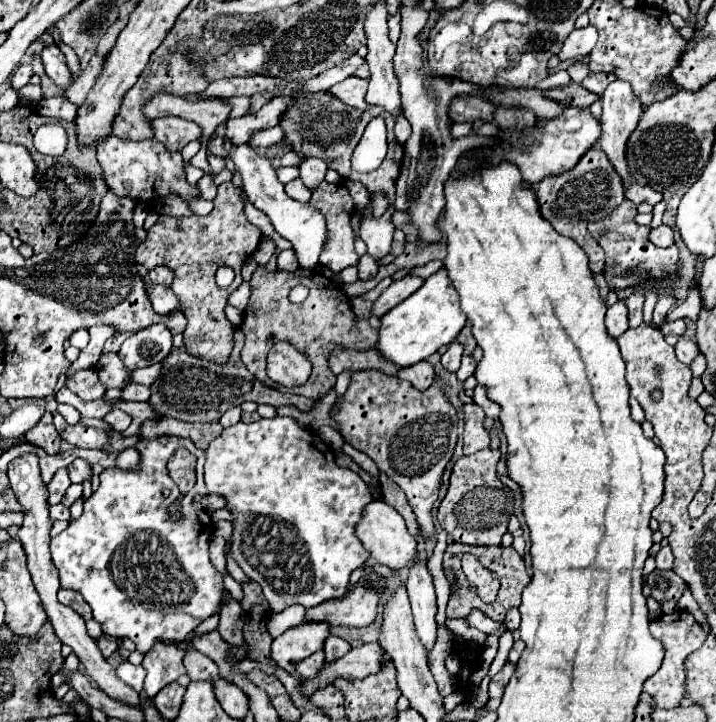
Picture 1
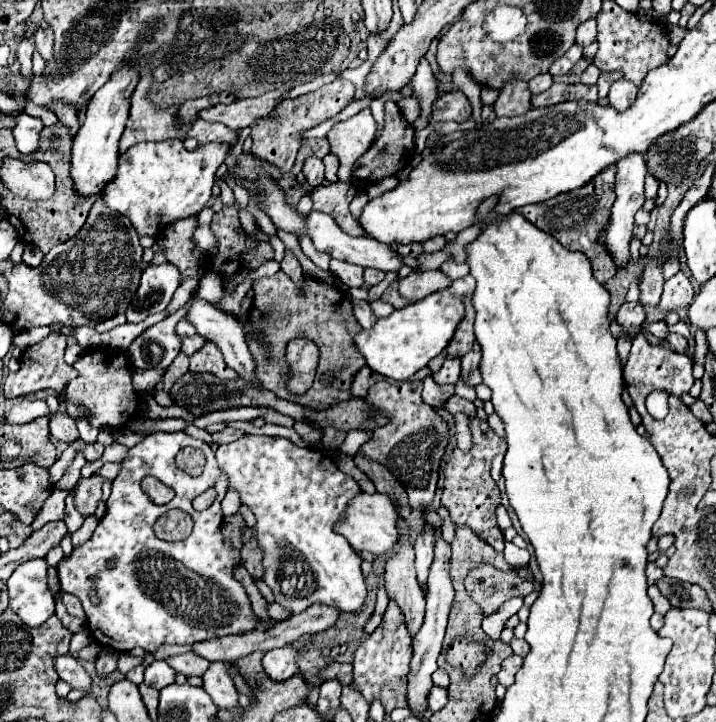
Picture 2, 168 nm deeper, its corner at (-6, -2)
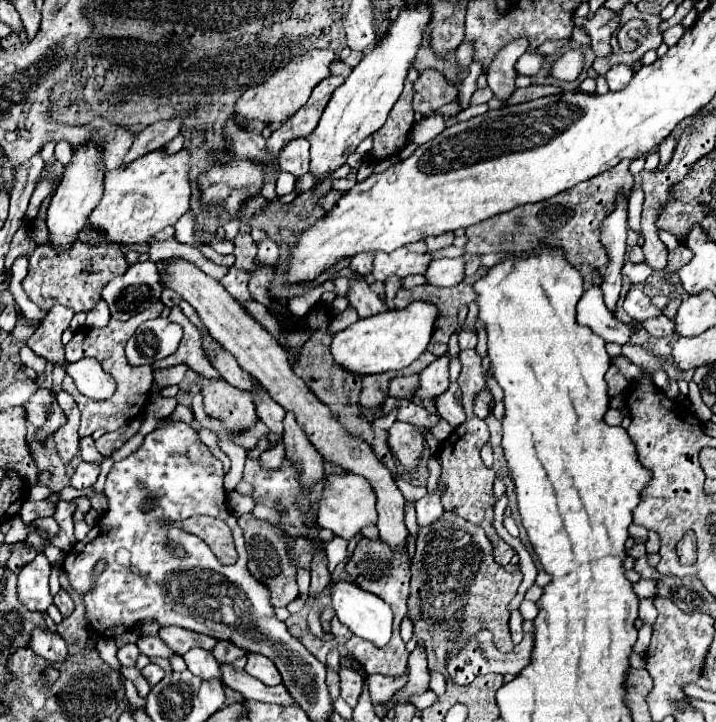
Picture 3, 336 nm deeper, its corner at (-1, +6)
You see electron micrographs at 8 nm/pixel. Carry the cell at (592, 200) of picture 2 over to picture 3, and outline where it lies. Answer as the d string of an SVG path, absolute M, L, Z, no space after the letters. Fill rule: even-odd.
M619 162L615 170L607 170L607 174L599 174L599 178L591 178L591 182L581 182L547 202L539 202L539 206L517 206L511 212L497 214L495 218L483 220L467 228L467 246L469 254L489 254L499 250L529 250L533 246L549 246L565 252L565 258L571 266L589 264L591 268L603 268L609 258L607 250L599 240L599 224L601 220L615 210L615 202L619 196L629 194L633 188L633 176L629 172L629 162ZM521 218L521 224L515 220Z

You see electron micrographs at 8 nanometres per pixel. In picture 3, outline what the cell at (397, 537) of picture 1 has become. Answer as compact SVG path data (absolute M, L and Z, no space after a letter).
M329 474L325 476L323 496L319 500L319 518L317 524L321 528L331 530L333 534L349 540L351 536L357 536L363 526L375 524L375 496L371 494L371 486L367 486L365 478L359 478L355 474Z

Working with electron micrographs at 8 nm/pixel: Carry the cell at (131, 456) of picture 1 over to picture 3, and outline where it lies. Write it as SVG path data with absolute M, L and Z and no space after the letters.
M81 462L75 470L75 474L71 476L69 480L69 486L81 490L81 488L87 488L87 486L93 486L97 482L97 476L99 476L99 466L95 464L89 464L89 462Z

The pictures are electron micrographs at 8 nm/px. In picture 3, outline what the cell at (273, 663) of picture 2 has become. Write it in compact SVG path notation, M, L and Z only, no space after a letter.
M251 654L249 662L245 666L245 672L257 680L261 680L267 686L277 686L281 684L279 672L275 670L275 664L269 658L263 658L259 654Z

